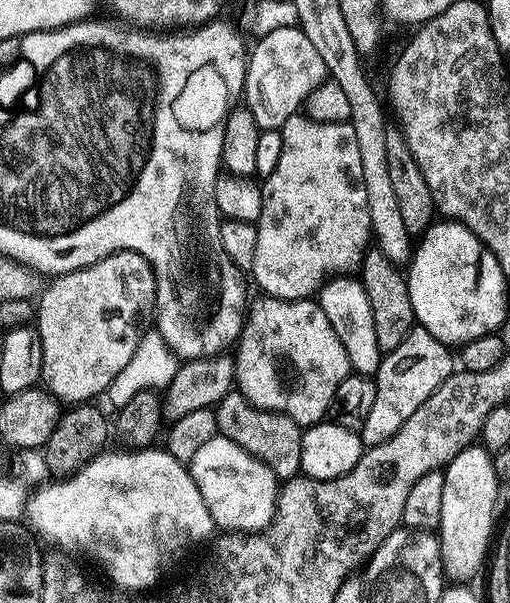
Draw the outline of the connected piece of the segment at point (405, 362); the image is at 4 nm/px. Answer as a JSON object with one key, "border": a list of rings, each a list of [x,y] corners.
{"border":[[[415,325],[404,336],[402,343],[383,357],[374,378],[376,401],[360,431],[363,447],[384,444],[384,440],[396,436],[404,420],[408,420],[408,416],[412,416],[412,412],[416,412],[416,408],[420,408],[420,404],[424,404],[424,400],[428,400],[428,396],[432,396],[432,392],[436,392],[436,388],[440,388],[440,384],[444,384],[444,380],[448,380],[455,370],[456,358],[451,347],[436,340],[436,336],[423,326]]]}

